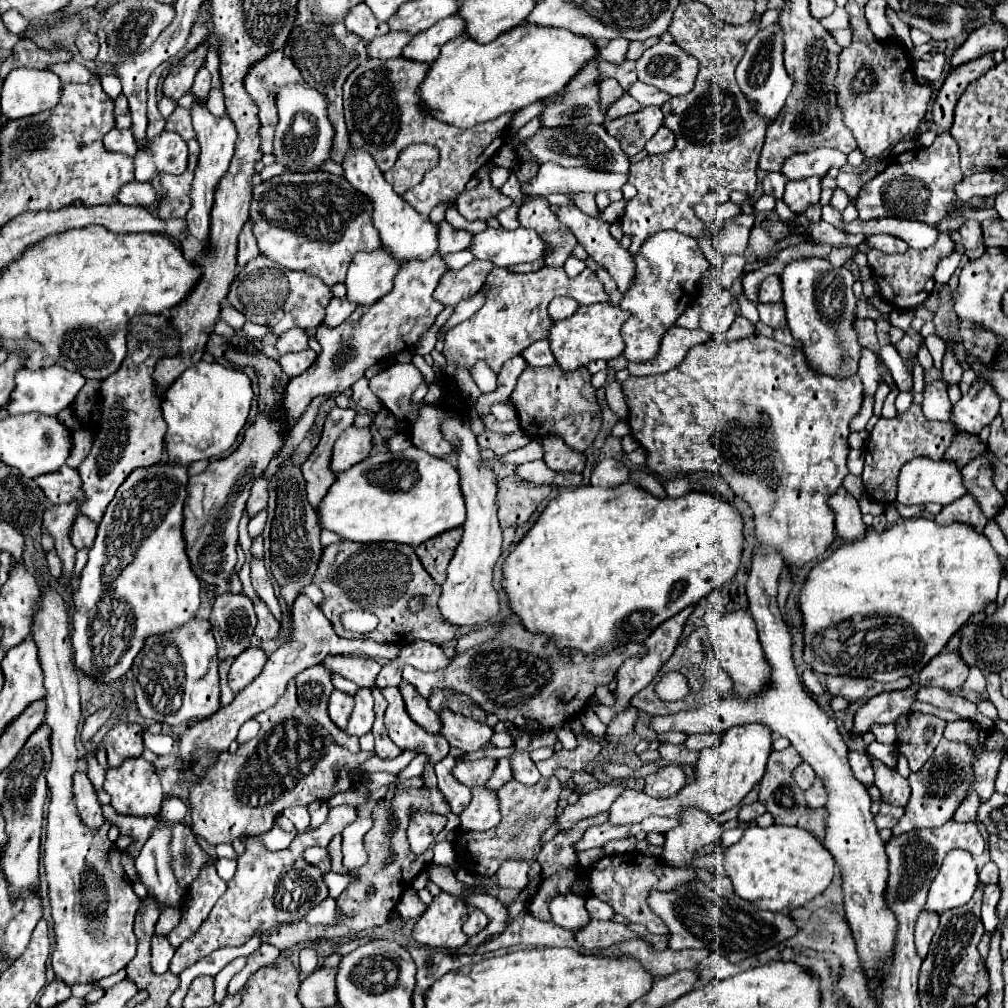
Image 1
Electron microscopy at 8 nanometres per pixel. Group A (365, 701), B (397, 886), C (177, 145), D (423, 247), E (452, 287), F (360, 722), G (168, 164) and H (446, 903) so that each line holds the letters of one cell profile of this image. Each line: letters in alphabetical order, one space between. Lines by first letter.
A F
B
C G
D
E
H

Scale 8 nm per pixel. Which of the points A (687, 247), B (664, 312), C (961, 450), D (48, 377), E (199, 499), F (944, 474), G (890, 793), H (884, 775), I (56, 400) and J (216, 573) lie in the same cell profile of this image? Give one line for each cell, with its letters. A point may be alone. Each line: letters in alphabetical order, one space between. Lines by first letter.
A B
C
D I
E J
F
G H

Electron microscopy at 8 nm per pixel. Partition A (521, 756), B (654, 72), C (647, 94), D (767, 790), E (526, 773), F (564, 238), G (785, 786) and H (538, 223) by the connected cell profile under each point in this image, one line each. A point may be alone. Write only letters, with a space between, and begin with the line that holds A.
A E
B
C
D G
F H

